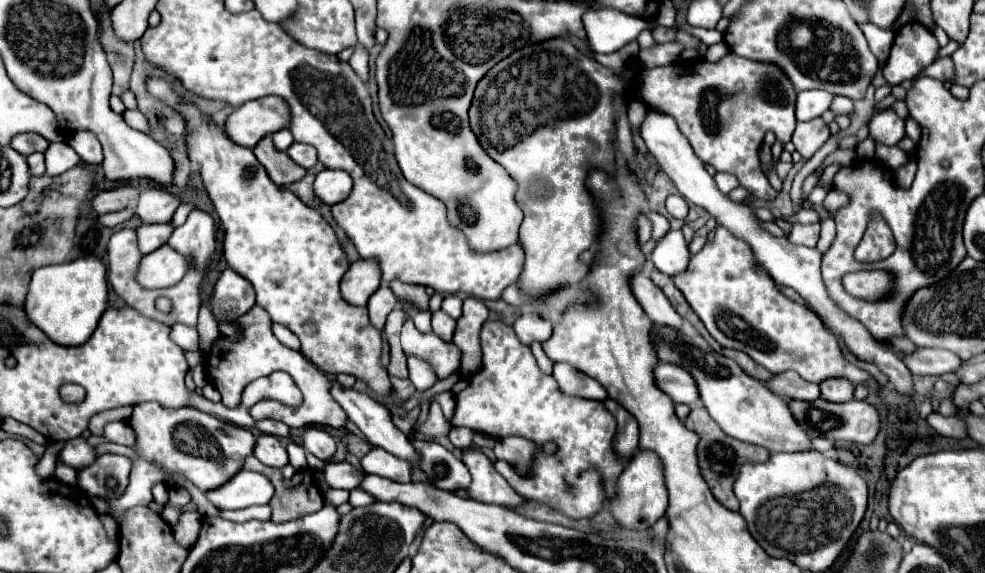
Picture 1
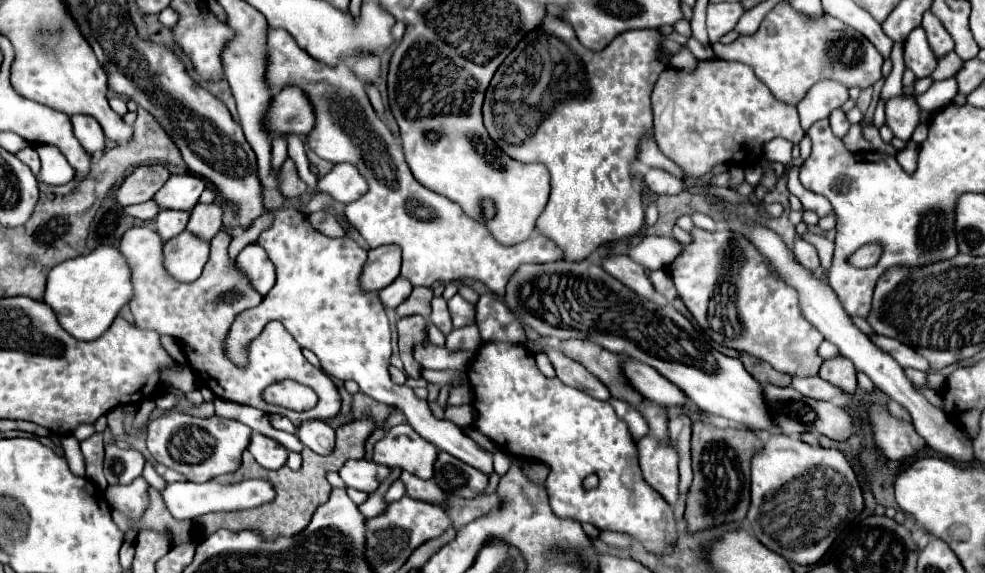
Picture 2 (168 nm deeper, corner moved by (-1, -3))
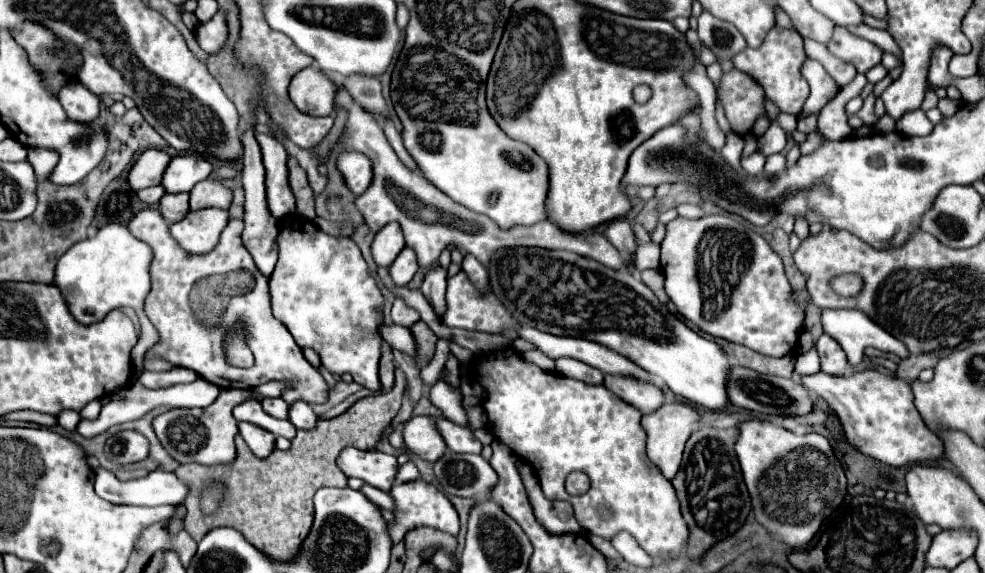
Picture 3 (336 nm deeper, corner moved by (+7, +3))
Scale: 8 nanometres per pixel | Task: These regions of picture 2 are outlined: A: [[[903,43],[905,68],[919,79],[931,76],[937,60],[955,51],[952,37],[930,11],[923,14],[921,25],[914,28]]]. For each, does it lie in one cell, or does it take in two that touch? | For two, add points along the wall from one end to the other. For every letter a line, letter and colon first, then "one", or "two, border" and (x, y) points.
A: two, border (921, 25), (926, 34), (929, 47), (937, 59)

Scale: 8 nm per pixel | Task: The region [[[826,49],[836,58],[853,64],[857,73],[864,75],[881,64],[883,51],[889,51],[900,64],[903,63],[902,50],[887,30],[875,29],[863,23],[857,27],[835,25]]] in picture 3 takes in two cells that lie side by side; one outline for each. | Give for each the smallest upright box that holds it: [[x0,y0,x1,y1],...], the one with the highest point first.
[[847,23,903,64],[826,25,883,75]]

